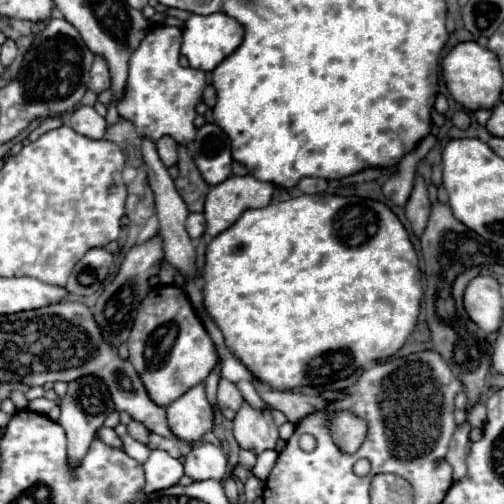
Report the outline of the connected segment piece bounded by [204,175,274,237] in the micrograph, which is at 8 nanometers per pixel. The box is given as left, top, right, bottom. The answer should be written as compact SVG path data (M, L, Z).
M232 175L224 183L210 187L206 195L206 233L216 237L218 233L232 227L242 211L266 207L272 199L274 185L254 179L252 175Z

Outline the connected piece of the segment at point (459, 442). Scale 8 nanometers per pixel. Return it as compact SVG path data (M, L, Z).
M466 419L462 425L458 425L458 429L450 441L448 461L454 467L454 483L466 475L466 457L468 457L468 449L470 449L470 439L468 439L470 429L472 429L472 425Z

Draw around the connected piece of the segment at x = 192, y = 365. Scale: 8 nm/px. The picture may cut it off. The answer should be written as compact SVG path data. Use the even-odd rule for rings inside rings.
M176 285L160 287L162 289L152 289L140 305L128 349L130 363L140 375L150 399L160 407L168 407L210 375L216 365L216 347L202 321L196 317L184 289L176 289Z

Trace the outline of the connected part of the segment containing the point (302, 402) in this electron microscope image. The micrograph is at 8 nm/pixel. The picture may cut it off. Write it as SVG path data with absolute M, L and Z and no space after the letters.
M256 385L260 397L272 407L282 411L290 423L300 423L304 417L318 413L318 411L326 411L328 409L328 401L324 397L308 397L302 393L294 393L294 391L276 391L270 389L266 385Z

